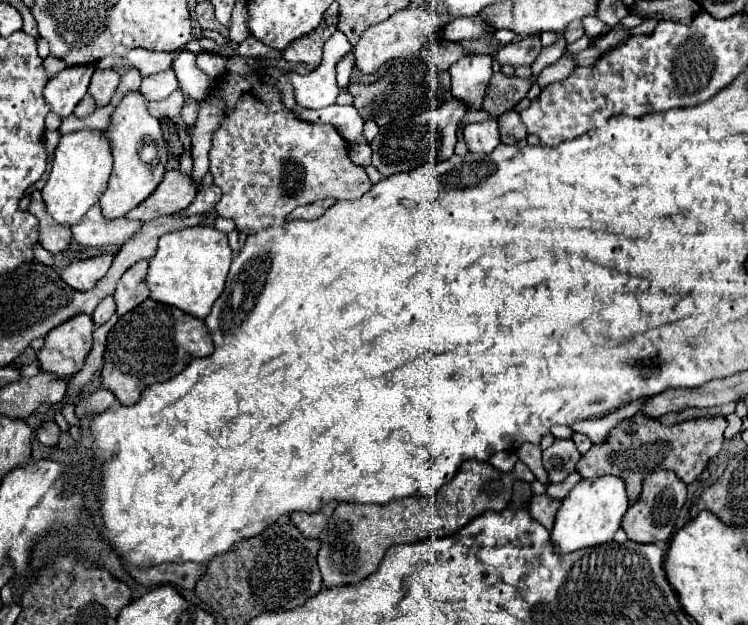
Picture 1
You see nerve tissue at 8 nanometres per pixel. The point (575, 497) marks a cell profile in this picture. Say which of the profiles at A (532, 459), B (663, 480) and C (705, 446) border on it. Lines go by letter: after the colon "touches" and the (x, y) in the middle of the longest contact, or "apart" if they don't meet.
A: apart
B: touches (624, 514)
C: touches (612, 475)

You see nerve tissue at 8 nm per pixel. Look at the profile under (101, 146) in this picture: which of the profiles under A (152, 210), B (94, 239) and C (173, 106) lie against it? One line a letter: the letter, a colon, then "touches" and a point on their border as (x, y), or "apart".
A: apart
B: touches (84, 214)
C: apart

